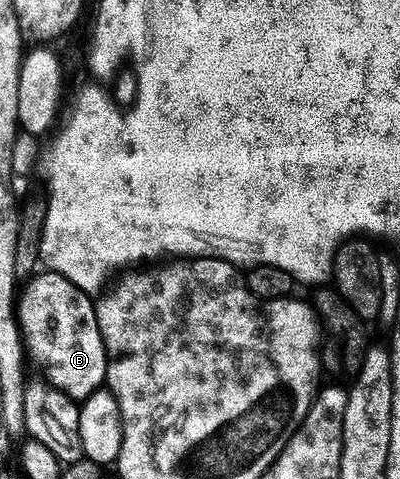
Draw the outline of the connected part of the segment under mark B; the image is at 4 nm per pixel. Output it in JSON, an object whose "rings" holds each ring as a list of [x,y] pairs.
{"rings":[[[44,269],[17,298],[17,317],[26,357],[43,369],[42,377],[71,399],[88,398],[107,380],[107,353],[97,328],[92,295],[77,288],[64,274]]]}

